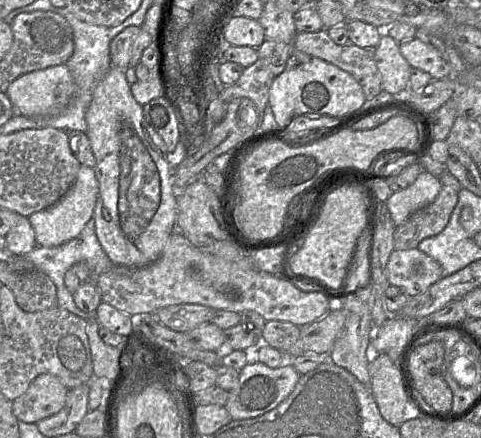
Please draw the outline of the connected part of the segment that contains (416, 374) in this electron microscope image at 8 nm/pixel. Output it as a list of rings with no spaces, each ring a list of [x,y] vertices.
[[[435,340],[418,345],[407,363],[413,397],[426,409],[445,413],[452,411],[453,394],[442,376],[445,349]]]

